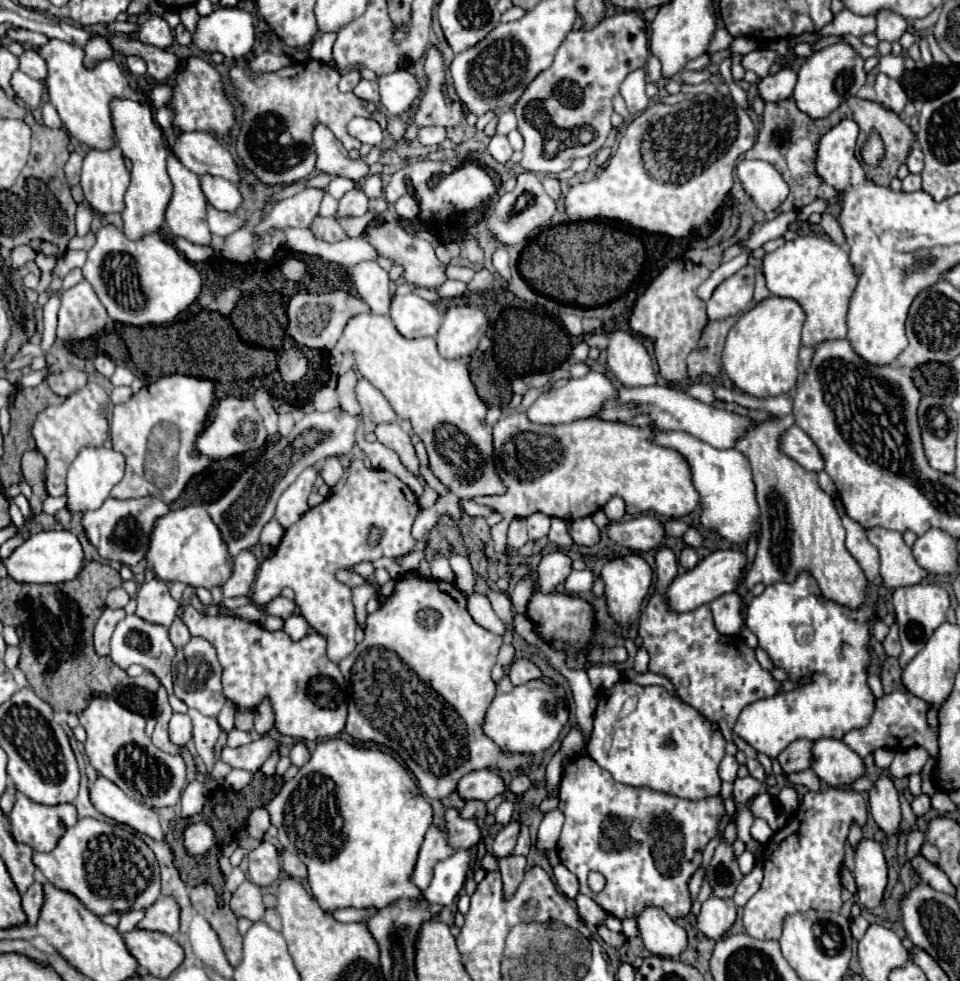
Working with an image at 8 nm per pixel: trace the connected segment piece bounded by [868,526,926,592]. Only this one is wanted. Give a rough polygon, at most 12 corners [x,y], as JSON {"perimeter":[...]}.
{"perimeter":[[876,526],[868,540],[880,552],[880,576],[890,592],[920,584],[900,532]]}

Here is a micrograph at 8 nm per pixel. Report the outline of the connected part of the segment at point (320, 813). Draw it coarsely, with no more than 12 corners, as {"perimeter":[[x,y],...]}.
{"perimeter":[[340,738],[266,804],[322,910],[414,900],[432,806]]}

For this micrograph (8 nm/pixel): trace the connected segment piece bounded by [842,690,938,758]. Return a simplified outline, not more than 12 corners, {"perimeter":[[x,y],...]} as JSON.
{"perimeter":[[910,692],[876,698],[872,720],[842,740],[862,758],[876,748],[924,746],[938,756],[928,704]]}

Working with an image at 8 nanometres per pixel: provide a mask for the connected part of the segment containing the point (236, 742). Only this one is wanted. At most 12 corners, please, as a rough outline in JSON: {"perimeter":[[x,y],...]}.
{"perimeter":[[238,728],[228,732],[228,746],[242,746],[252,740]]}

